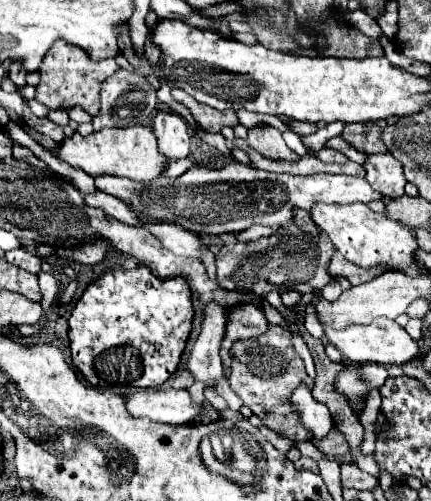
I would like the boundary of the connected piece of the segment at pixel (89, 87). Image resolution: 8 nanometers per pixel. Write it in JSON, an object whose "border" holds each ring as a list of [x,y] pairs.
{"border":[[[57,41],[51,47],[51,53],[43,59],[43,65],[39,67],[41,81],[37,85],[35,101],[43,103],[49,109],[71,109],[71,107],[83,107],[87,113],[97,115],[99,113],[99,91],[103,79],[107,79],[111,73],[115,73],[119,65],[113,59],[103,61],[91,61],[83,49],[75,45],[67,45],[67,41]]]}

